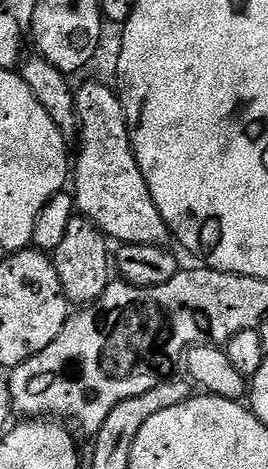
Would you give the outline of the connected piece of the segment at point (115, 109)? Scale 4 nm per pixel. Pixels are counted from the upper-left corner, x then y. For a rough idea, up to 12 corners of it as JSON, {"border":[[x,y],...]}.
{"border":[[76,90],[78,214],[116,244],[166,244],[118,94]]}

